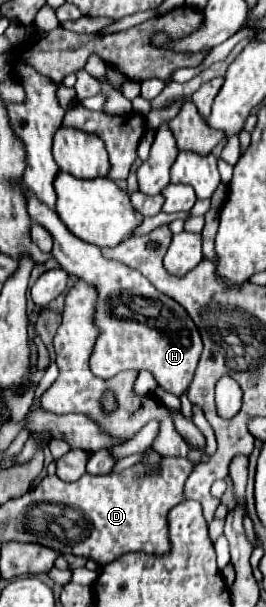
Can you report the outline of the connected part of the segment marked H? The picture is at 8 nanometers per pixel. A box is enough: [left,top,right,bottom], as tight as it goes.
[22,183,202,397]

